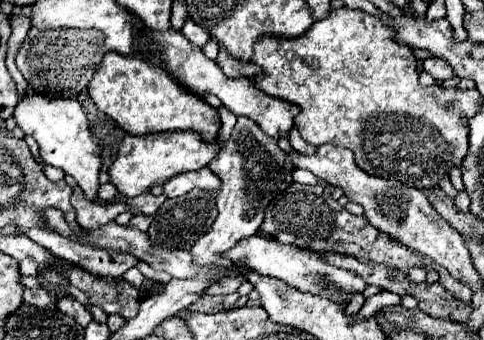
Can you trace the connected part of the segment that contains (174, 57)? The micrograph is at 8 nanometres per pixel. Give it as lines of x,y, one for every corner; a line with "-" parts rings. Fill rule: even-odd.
145,29
149,35
153,35
153,41
159,45
159,51
155,51
151,57
159,59
163,67
167,67
167,71
181,83
185,85
189,91
193,91
195,95
203,97
207,93
213,93
221,99
221,103
235,115
245,115
249,119
253,119
263,133
267,133
269,137
287,137
289,131
293,129
293,119
299,115
299,107
293,103
287,103
283,99
275,99
259,89
255,89
255,85
251,85
251,81
247,77
225,77
221,67
207,59
201,51
201,47
195,47
193,43
189,43
183,33
169,29
167,33
151,33
149,29

